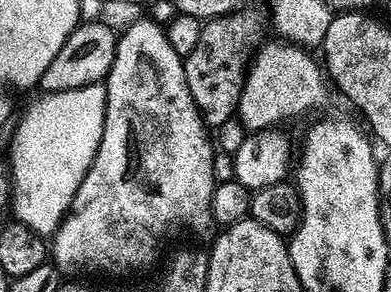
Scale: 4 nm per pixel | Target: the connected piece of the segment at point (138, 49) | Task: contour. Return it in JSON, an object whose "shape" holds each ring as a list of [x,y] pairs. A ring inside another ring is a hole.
{"shape":[[[149,16],[141,18],[138,22],[131,23],[125,31],[120,31],[119,37],[116,39],[117,51],[114,62],[110,66],[108,77],[104,79],[105,123],[103,124],[103,136],[99,140],[99,148],[95,152],[91,168],[83,176],[83,180],[71,200],[69,210],[61,220],[61,226],[51,238],[51,258],[58,267],[86,266],[89,270],[121,270],[124,266],[141,266],[144,262],[152,260],[153,249],[157,246],[157,238],[163,237],[168,230],[173,230],[176,226],[183,225],[184,222],[193,222],[196,218],[206,217],[209,214],[215,185],[215,177],[213,178],[215,142],[201,118],[199,108],[193,98],[177,98],[177,94],[153,94],[153,78],[149,78],[149,82],[145,82],[145,78],[141,78],[141,74],[161,74],[161,78],[165,78],[165,74],[173,74],[173,66],[177,66],[178,60],[182,59],[173,48],[172,50],[149,50],[149,30],[153,30],[153,21],[154,19]]]}

